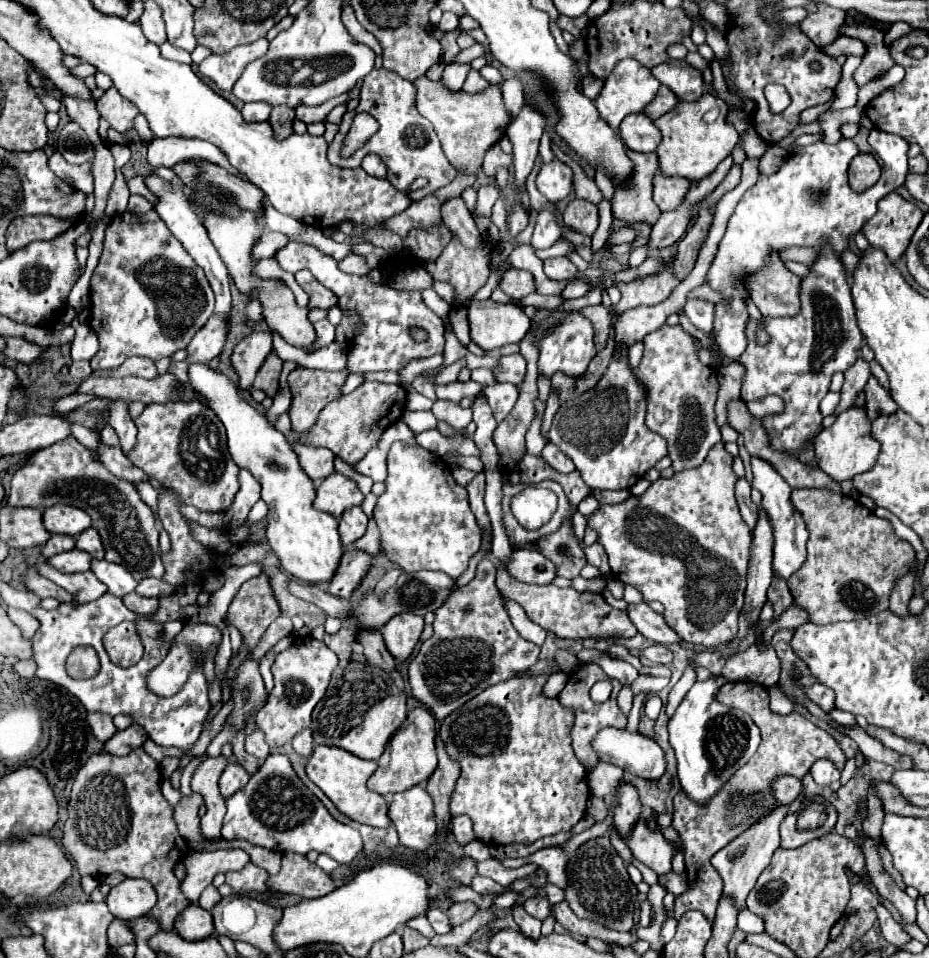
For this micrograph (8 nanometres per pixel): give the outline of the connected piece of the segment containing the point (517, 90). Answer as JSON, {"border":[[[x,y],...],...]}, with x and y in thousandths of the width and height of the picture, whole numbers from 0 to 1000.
{"border":[[[557,81],[545,84],[540,88],[540,99],[544,113],[550,122],[550,128],[555,124],[564,108],[562,87]]]}

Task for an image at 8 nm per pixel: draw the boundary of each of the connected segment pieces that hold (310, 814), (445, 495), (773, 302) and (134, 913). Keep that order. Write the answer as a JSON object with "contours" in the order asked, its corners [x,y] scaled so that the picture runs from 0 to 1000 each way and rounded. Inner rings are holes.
{"contours":[[[[290,788],[285,792],[285,796],[281,799],[281,803],[268,813],[268,817],[259,826],[255,826],[251,832],[244,834],[244,851],[240,855],[238,870],[240,870],[240,876],[244,876],[244,878],[264,876],[272,882],[281,882],[285,886],[294,886],[300,890],[318,888],[318,890],[328,892],[330,888],[339,886],[341,890],[352,890],[363,901],[378,901],[384,895],[384,890],[391,886],[389,872],[382,865],[378,865],[376,861],[369,861],[354,851],[350,840],[320,811],[320,807],[315,805],[315,801],[307,788]]],[[[423,462],[417,487],[417,513],[402,531],[417,584],[434,596],[464,594],[492,604],[501,598],[507,579],[518,571],[518,552],[505,531],[501,508],[490,504],[485,487],[473,475],[451,465]]],[[[839,266],[830,268],[826,281],[808,285],[808,289],[798,289],[800,297],[808,308],[808,314],[821,329],[845,331],[860,325],[860,289],[843,279]]],[[[135,918],[115,934],[115,947],[126,959],[145,959],[158,955],[169,943],[165,924],[156,918]]]]}

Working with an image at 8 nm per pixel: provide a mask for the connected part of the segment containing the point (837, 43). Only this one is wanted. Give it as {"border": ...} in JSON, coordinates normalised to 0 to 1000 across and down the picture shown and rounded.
{"border":[[[901,39],[895,47],[884,49],[884,55],[890,55],[897,62],[901,62],[903,57],[931,57],[931,47],[925,41]]]}

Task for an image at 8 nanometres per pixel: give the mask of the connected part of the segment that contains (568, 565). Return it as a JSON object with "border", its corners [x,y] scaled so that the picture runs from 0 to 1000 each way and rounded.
{"border":[[[606,548],[597,556],[584,561],[584,565],[576,567],[580,577],[584,577],[600,594],[600,602],[617,604],[632,590],[628,569],[619,561],[615,548]]]}

